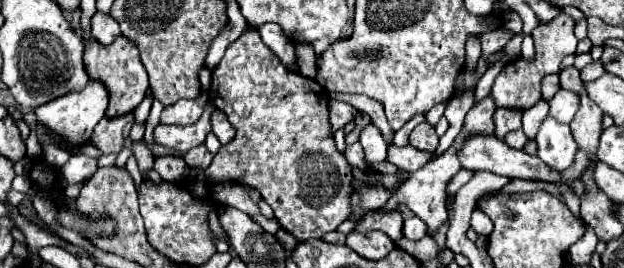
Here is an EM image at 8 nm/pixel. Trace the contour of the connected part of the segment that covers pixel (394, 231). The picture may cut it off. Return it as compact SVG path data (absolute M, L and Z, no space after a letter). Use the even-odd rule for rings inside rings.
M377 209L377 211L365 213L359 219L355 231L383 231L385 235L389 235L395 241L395 239L403 237L401 227L403 227L403 217L399 211Z

